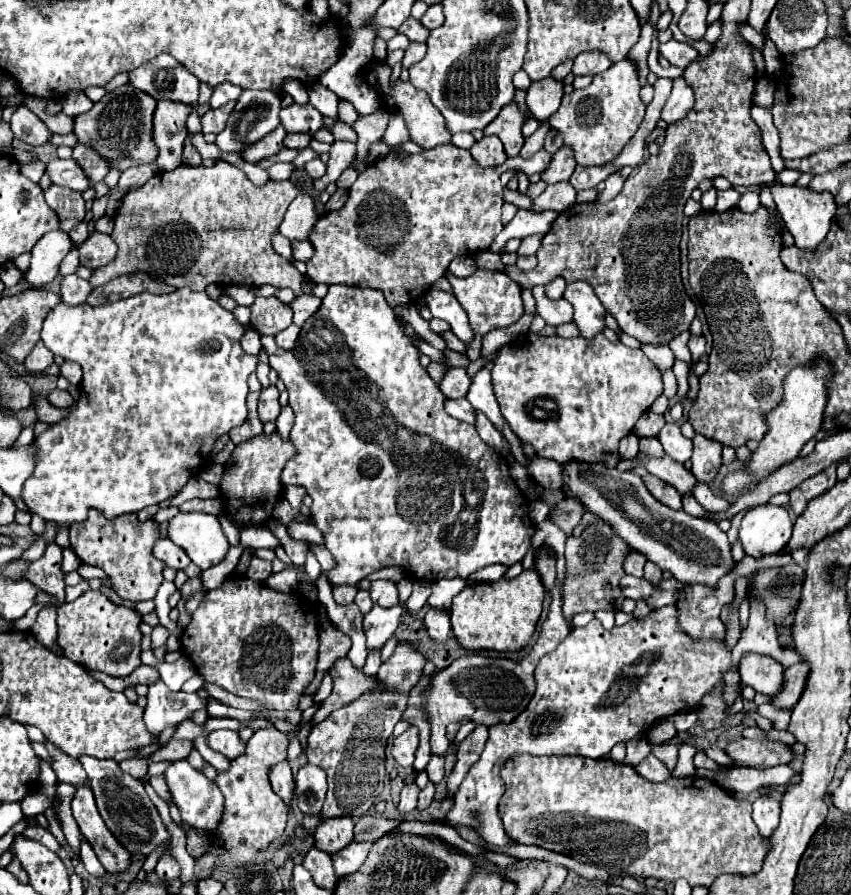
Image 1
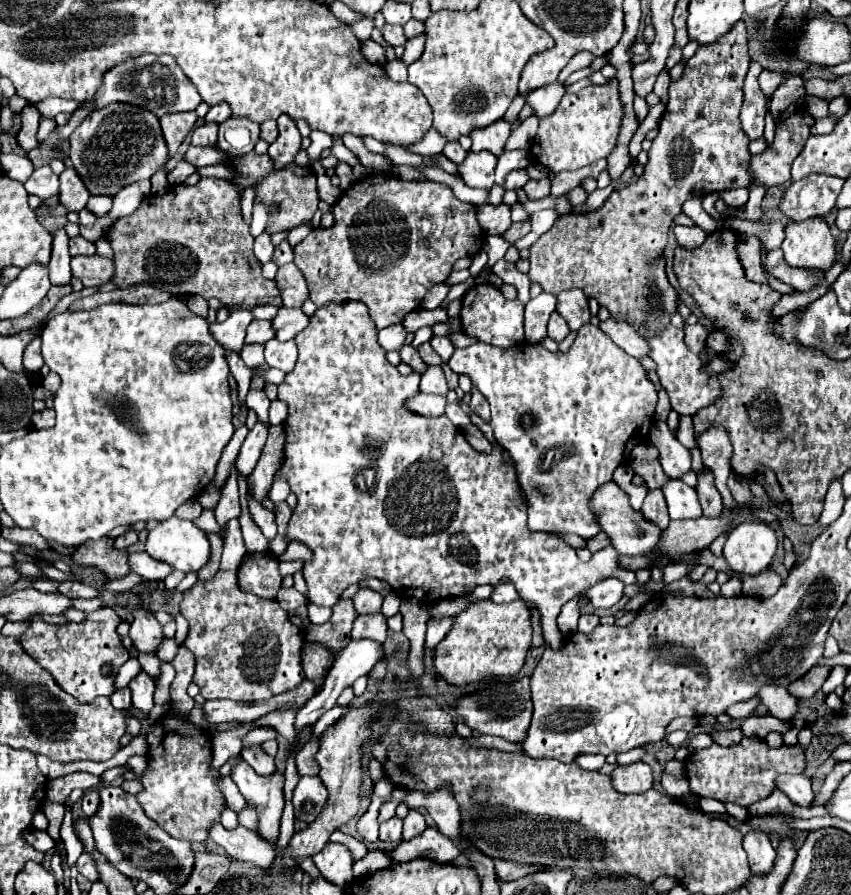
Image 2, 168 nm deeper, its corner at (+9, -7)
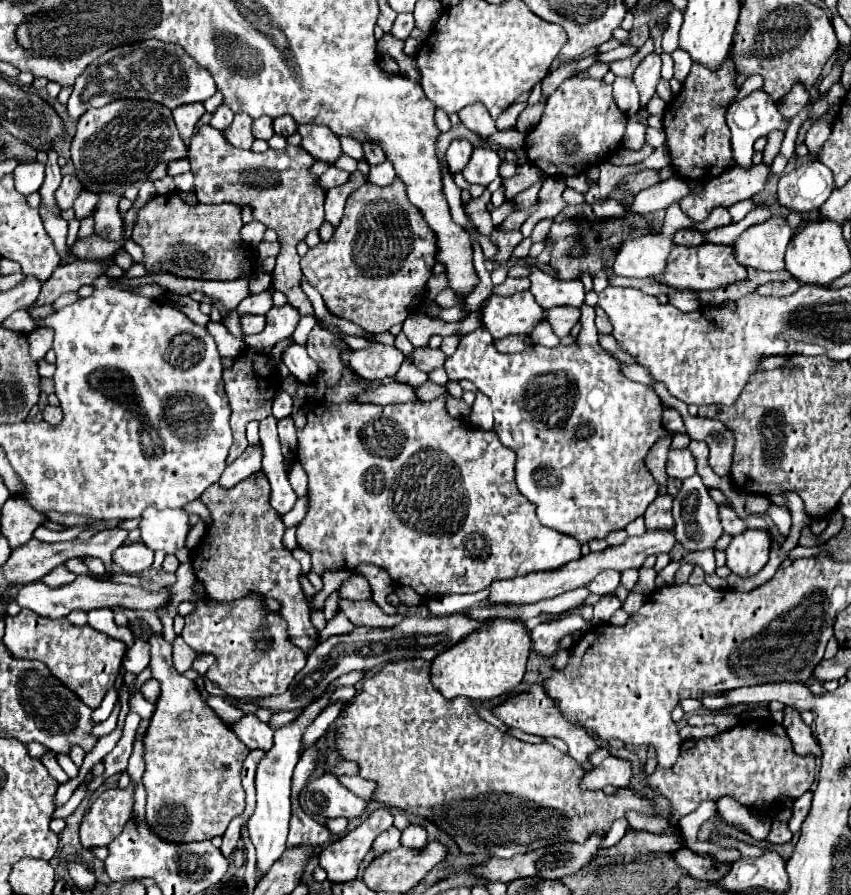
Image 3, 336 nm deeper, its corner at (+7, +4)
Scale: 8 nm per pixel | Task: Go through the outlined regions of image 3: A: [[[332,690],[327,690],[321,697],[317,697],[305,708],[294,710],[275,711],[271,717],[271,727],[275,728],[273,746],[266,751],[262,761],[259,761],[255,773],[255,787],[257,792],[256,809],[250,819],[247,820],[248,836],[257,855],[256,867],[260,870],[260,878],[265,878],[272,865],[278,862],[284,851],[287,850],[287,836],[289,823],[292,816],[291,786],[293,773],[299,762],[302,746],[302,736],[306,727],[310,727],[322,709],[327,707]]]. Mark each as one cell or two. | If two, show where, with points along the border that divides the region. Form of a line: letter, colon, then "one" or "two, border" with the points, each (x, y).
A: two, border (304, 708), (288, 723), (275, 729)

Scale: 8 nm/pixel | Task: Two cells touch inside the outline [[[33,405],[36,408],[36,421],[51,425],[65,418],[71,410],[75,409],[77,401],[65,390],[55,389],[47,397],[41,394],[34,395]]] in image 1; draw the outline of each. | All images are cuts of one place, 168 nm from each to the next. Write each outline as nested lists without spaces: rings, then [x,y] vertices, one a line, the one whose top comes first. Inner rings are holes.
[[[55,389],[53,392],[49,393],[46,398],[51,406],[55,406],[55,408],[60,408],[63,410],[69,408],[69,406],[71,406],[74,402],[71,394],[65,390]]]
[[[39,393],[34,395],[32,402],[34,407],[36,408],[36,421],[40,421],[48,425],[51,425],[55,422],[59,422],[61,418],[65,418],[65,416],[67,416],[67,414],[69,414],[71,410],[74,410],[75,406],[77,405],[77,401],[74,401],[73,404],[65,410],[55,408],[55,406],[51,406],[51,404],[49,404],[46,397],[42,396]]]

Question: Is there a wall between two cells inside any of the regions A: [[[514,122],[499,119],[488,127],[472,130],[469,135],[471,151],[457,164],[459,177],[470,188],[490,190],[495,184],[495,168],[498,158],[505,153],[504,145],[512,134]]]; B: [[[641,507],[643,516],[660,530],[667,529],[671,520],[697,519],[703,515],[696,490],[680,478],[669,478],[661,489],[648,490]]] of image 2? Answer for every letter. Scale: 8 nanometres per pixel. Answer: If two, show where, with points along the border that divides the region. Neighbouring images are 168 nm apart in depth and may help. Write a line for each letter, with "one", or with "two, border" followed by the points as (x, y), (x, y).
A: two, border (471, 150), (488, 150), (497, 158)
B: two, border (661, 489), (666, 505), (670, 520)

